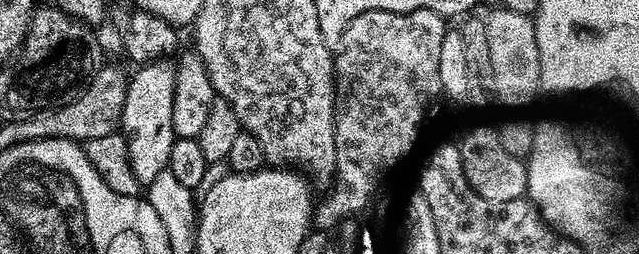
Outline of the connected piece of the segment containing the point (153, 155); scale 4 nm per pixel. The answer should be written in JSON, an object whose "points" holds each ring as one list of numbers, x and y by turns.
{"points":[[166,60,142,64,135,70,138,71,131,73,126,83,120,133,126,141,128,160,136,180,139,184,149,184,168,169,168,152,172,152,176,137,172,120,176,70]]}

